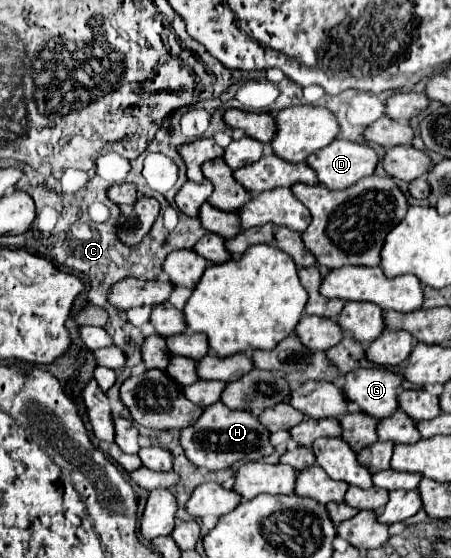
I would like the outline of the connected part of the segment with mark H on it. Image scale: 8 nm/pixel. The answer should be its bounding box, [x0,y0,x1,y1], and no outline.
[181,401,275,471]

